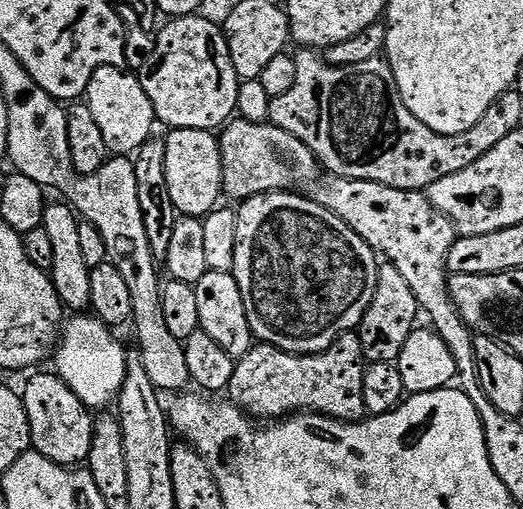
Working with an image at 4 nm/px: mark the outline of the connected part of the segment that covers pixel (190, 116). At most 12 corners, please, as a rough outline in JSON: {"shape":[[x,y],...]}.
{"shape":[[210,17],[167,27],[143,88],[160,124],[214,132],[241,76]]}

